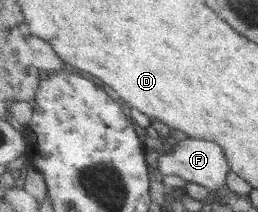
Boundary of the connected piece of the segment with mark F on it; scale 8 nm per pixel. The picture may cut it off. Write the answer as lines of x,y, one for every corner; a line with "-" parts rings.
189,137
178,144
174,148
173,153
162,153
159,158
159,170
164,175
178,174
188,180
207,187
210,191
227,188
228,176
232,172
226,149
217,142

